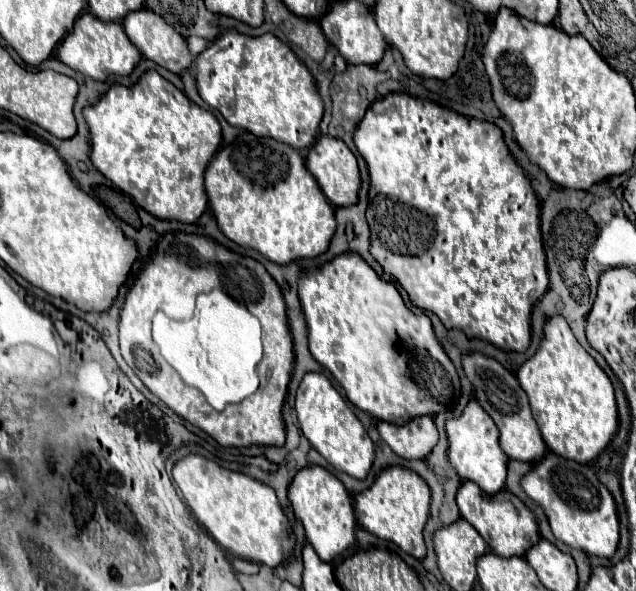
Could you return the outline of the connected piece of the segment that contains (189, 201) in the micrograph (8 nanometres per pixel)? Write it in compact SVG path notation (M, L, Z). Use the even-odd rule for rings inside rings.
M148 70L132 88L112 86L98 106L88 106L92 164L116 188L160 220L196 222L206 210L204 170L216 154L222 132L216 116L190 102L172 82Z

